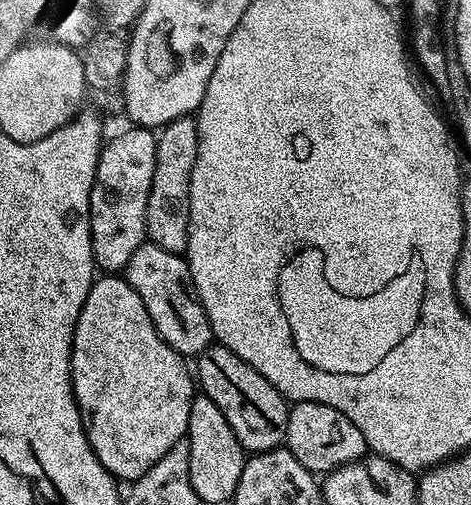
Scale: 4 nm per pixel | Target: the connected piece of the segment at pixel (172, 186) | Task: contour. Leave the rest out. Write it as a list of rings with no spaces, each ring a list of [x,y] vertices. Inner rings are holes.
[[[192,118],[176,119],[166,127],[160,128],[157,135],[157,160],[155,177],[147,207],[147,221],[167,221],[167,240],[169,252],[182,254],[189,245],[191,237],[191,180],[197,160],[197,124]]]

